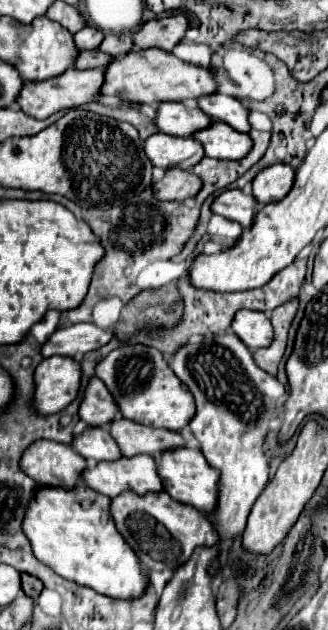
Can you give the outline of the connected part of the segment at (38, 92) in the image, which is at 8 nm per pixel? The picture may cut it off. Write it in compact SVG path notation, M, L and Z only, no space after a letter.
M70 68L64 74L44 80L44 82L26 82L20 96L18 96L18 106L28 114L34 116L38 120L44 120L60 110L72 110L90 102L96 102L100 96L100 88L104 84L104 70L96 68L96 70L76 70Z

